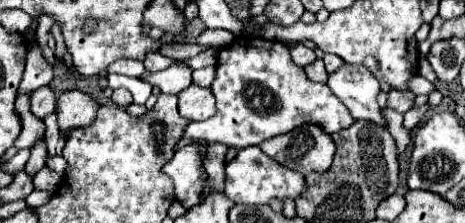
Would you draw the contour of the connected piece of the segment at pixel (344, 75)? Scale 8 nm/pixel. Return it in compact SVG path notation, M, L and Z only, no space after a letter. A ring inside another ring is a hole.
M343 64L329 74L327 86L349 108L355 120L375 122L381 128L387 128L387 120L377 104L379 82L367 68L361 64Z

